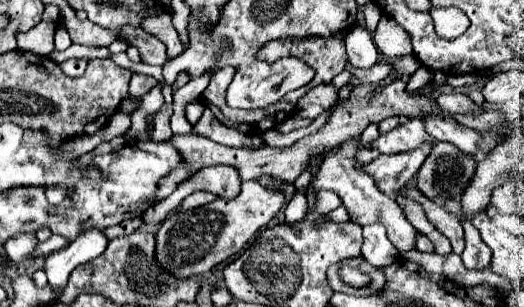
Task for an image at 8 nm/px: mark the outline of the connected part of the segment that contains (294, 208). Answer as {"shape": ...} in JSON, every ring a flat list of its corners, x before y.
{"shape":[[295,193,293,199,289,201,289,205,285,207,285,223,297,223,303,221,307,213,307,197,301,193]]}

